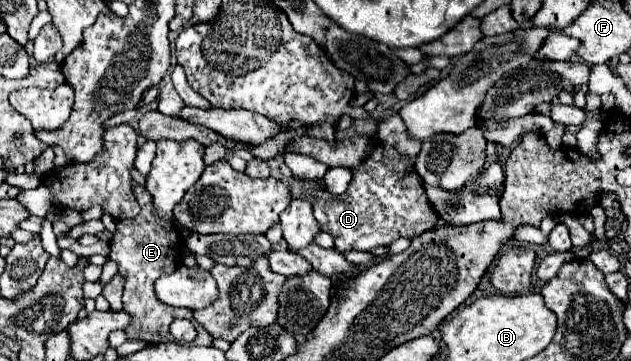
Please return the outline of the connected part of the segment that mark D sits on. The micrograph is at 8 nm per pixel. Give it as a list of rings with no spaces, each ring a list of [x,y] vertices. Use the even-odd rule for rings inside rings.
[[[372,135],[372,149],[368,157],[352,171],[352,181],[344,195],[338,199],[318,199],[314,203],[314,217],[320,231],[334,237],[334,249],[344,251],[370,251],[376,247],[388,247],[398,237],[416,237],[430,231],[438,223],[438,215],[426,199],[422,177],[414,171],[410,157],[400,155],[392,145],[382,143]]]

